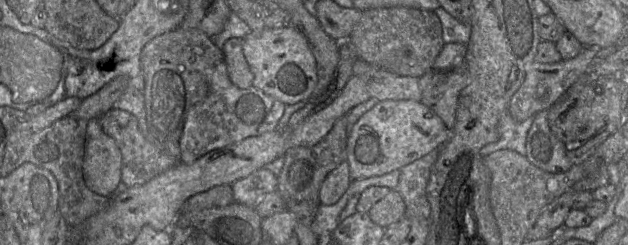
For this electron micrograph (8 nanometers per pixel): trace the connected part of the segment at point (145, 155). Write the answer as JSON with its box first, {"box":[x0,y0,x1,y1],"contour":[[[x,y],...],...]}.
{"box":[100,108,180,187],"contour":[[[113,108],[100,117],[100,122],[104,132],[116,141],[121,150],[123,158],[121,181],[126,187],[142,185],[180,162],[179,158],[175,158],[143,134],[134,114]]]}

